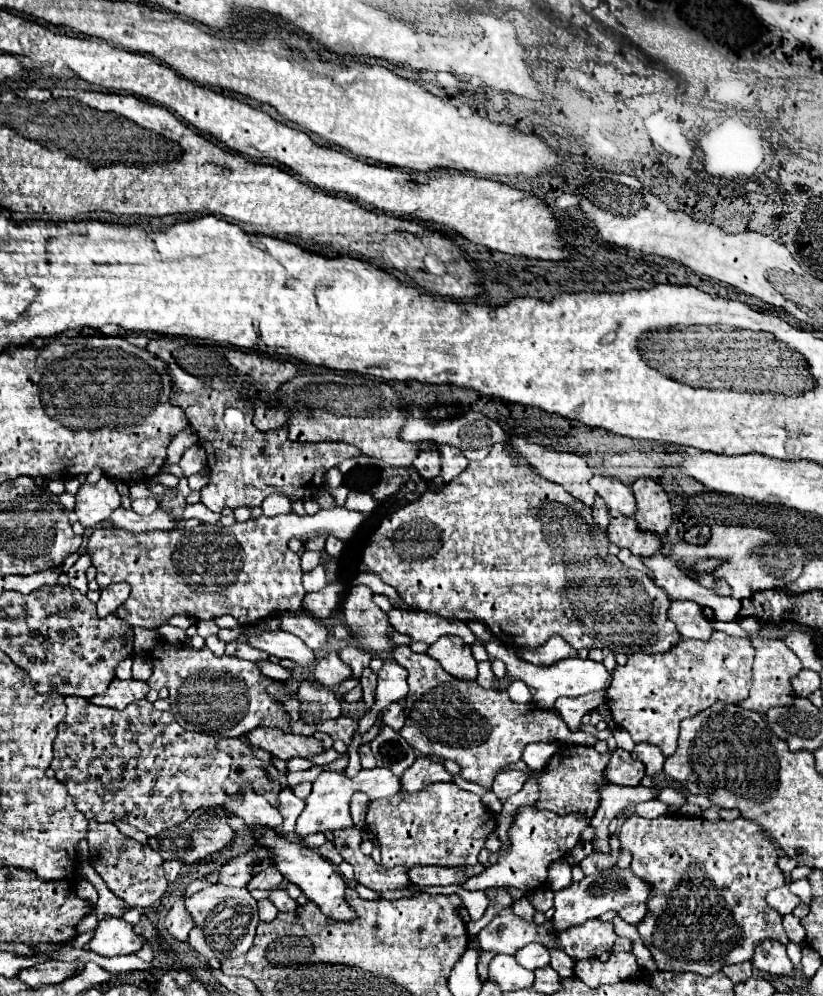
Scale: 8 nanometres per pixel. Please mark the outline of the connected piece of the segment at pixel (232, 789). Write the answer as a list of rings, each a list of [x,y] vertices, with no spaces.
[[[222,738],[218,740],[218,750],[228,752],[232,756],[232,772],[224,782],[224,792],[228,796],[240,796],[240,792],[250,786],[252,792],[264,794],[270,804],[278,804],[278,792],[270,792],[278,788],[278,770],[260,758],[238,738]]]

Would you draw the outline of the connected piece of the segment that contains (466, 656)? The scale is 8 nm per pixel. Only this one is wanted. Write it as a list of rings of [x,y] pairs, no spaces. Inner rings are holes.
[[[442,636],[434,644],[430,644],[430,658],[438,660],[442,668],[460,680],[476,680],[478,668],[468,644],[462,642],[460,636]]]

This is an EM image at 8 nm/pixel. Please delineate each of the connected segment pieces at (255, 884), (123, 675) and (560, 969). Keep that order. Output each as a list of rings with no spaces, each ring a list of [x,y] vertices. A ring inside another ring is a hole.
[[[268,866],[264,872],[254,876],[246,888],[248,890],[272,890],[272,888],[280,886],[282,882],[284,882],[284,876],[274,866]]]
[[[136,652],[128,654],[128,656],[114,668],[116,678],[120,678],[120,680],[128,680],[128,678],[130,678],[130,666],[132,666],[132,658],[134,658],[134,656],[136,656]]]
[[[550,950],[550,956],[552,956],[550,966],[552,966],[562,978],[574,976],[574,962],[572,962],[572,958],[568,958],[562,950]]]

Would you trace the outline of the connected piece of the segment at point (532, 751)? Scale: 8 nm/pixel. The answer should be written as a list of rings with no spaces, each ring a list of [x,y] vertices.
[[[536,742],[524,748],[522,760],[528,764],[530,770],[538,772],[548,764],[548,760],[554,756],[556,750],[558,750],[558,742]]]

